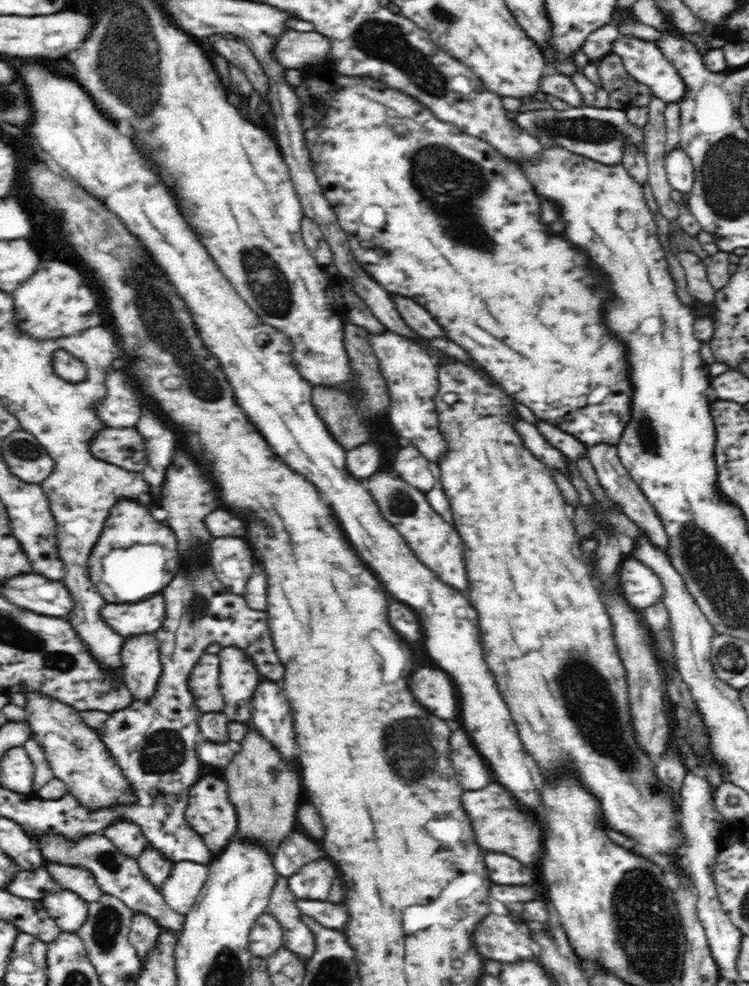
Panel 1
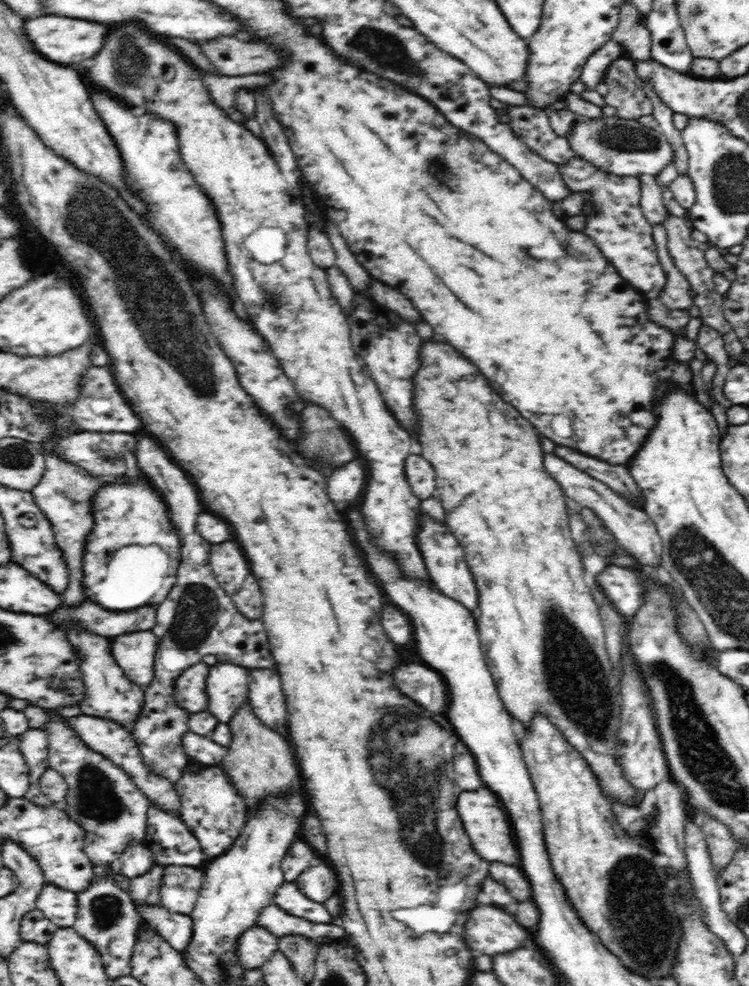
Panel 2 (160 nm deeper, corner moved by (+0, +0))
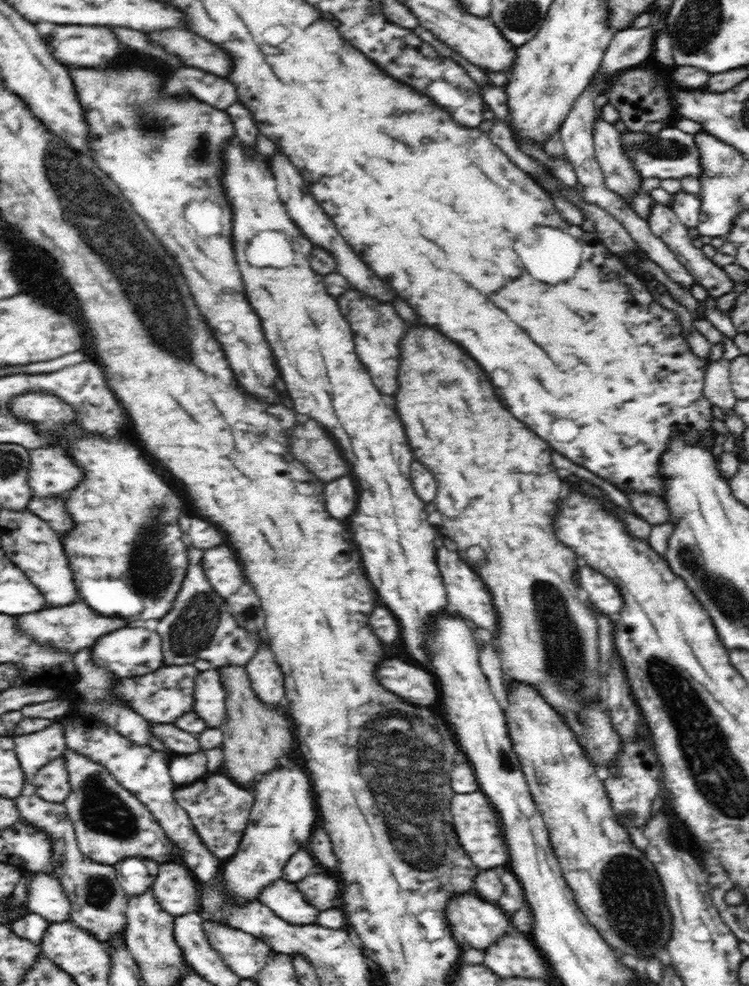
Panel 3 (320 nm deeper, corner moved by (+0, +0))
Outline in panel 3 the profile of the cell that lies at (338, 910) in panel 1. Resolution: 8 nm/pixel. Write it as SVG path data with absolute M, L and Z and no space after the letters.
M278 879L262 889L259 901L276 913L284 922L304 926L314 924L319 910L305 901L297 883Z

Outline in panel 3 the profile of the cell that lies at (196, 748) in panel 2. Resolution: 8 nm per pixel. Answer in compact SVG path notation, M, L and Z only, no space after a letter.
M173 723L152 724L151 734L174 754L187 755L200 752L198 736L184 732Z

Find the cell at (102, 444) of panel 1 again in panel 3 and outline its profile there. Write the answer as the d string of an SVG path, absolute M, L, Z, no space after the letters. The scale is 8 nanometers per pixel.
M63 446L31 449L29 457L31 496L60 496L62 492L72 490L82 480L82 470L78 470L74 459Z

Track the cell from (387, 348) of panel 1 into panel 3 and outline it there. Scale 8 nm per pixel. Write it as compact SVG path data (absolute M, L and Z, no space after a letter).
M350 288L342 296L338 296L336 302L340 306L339 309L344 318L350 324L359 359L366 366L366 370L372 376L378 390L382 394L398 392L398 382L396 382L396 378L398 378L398 362L400 362L398 342L406 334L404 319L398 315L392 304L379 301L354 288Z

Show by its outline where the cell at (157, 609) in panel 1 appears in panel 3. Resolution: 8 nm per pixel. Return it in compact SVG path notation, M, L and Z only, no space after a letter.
M74 602L70 606L62 608L46 608L40 612L26 614L22 618L16 618L18 628L28 636L33 638L39 644L50 644L52 648L76 654L84 648L90 648L102 635L114 632L119 628L128 627L124 620L118 620L112 616L98 616L94 614L95 610L88 608L84 602Z

